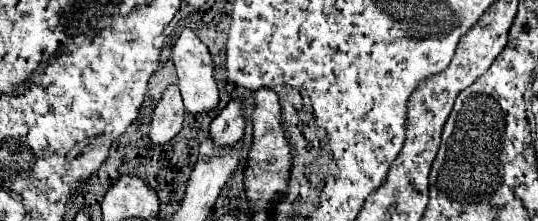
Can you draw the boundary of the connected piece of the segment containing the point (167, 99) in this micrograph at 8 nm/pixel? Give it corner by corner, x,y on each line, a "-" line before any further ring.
169,86
151,116
149,138
155,144
167,144
181,130
183,118
185,118
185,108
183,108
181,92
177,86

